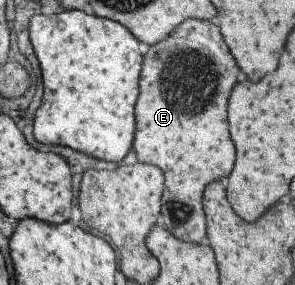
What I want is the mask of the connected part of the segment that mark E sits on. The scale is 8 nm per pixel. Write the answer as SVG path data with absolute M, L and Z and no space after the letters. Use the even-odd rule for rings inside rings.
M184 19L167 39L149 47L140 69L132 149L138 162L151 163L162 171L164 190L158 223L179 241L201 243L205 239L201 193L207 183L227 177L235 159L227 133L225 103L239 69L219 29L195 19ZM175 77L179 79L177 87L173 87Z

